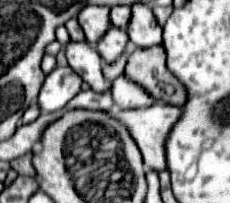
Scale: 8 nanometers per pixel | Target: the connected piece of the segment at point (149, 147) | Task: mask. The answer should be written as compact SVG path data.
M156 102L150 108L136 108L136 110L114 110L112 116L120 120L136 140L142 156L144 166L156 172L166 168L164 158L164 142L168 138L168 130L178 122L182 108Z

